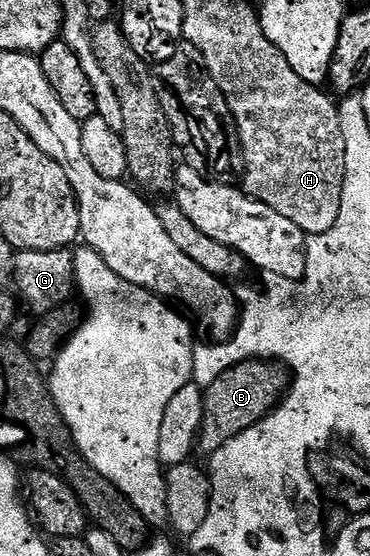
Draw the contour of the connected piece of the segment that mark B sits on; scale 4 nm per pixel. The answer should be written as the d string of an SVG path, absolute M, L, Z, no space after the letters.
M243 361L217 375L217 379L213 379L213 383L203 389L203 418L197 438L198 452L204 455L215 453L225 447L229 439L249 431L249 427L259 421L264 421L288 388L288 370L274 361Z

